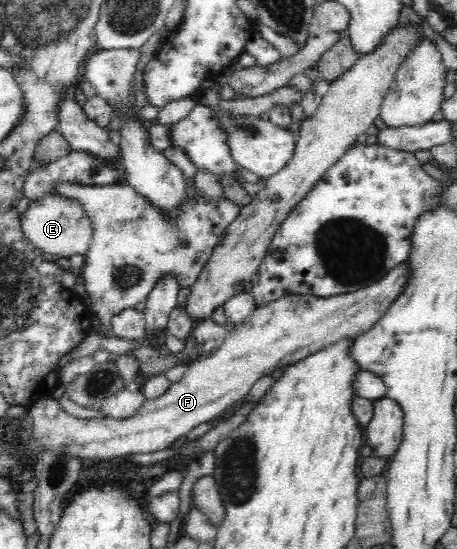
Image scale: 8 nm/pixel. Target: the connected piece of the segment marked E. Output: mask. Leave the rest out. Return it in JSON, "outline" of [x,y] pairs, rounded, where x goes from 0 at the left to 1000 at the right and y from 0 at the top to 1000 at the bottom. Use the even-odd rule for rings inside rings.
{"outline":[[[103,353],[96,361],[79,362],[63,381],[44,392],[46,412],[55,432],[90,455],[112,461],[125,474],[133,468],[153,470],[158,464],[186,466],[195,454],[204,413],[201,401],[166,362]]]}

